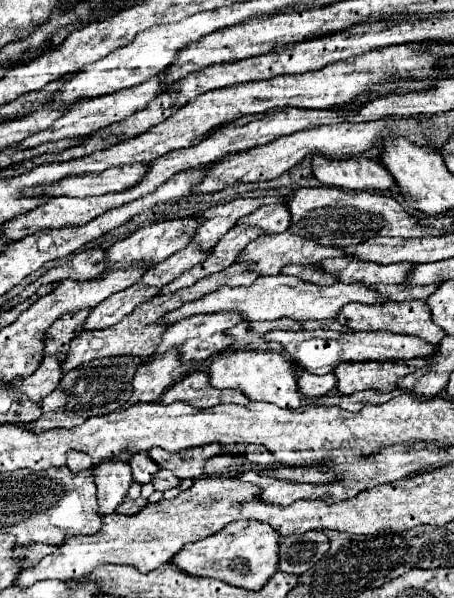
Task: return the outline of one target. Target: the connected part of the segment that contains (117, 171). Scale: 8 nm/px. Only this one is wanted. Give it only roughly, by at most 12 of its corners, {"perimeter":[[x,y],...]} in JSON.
{"perimeter":[[148,164],[82,174],[50,186],[50,196],[124,192],[148,174]]}

